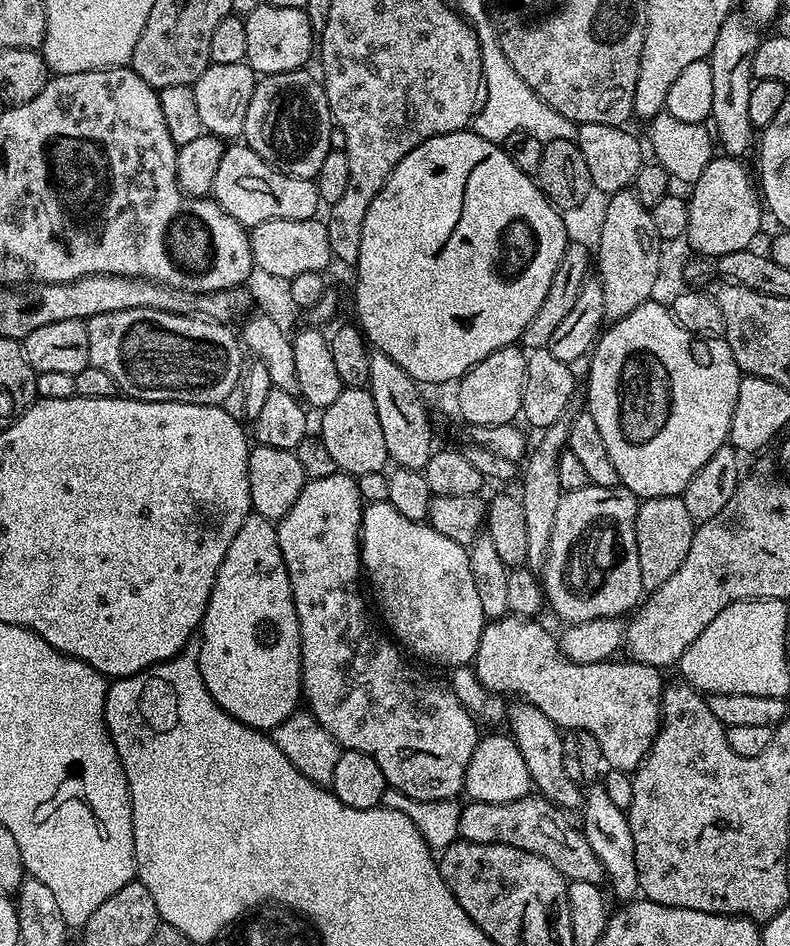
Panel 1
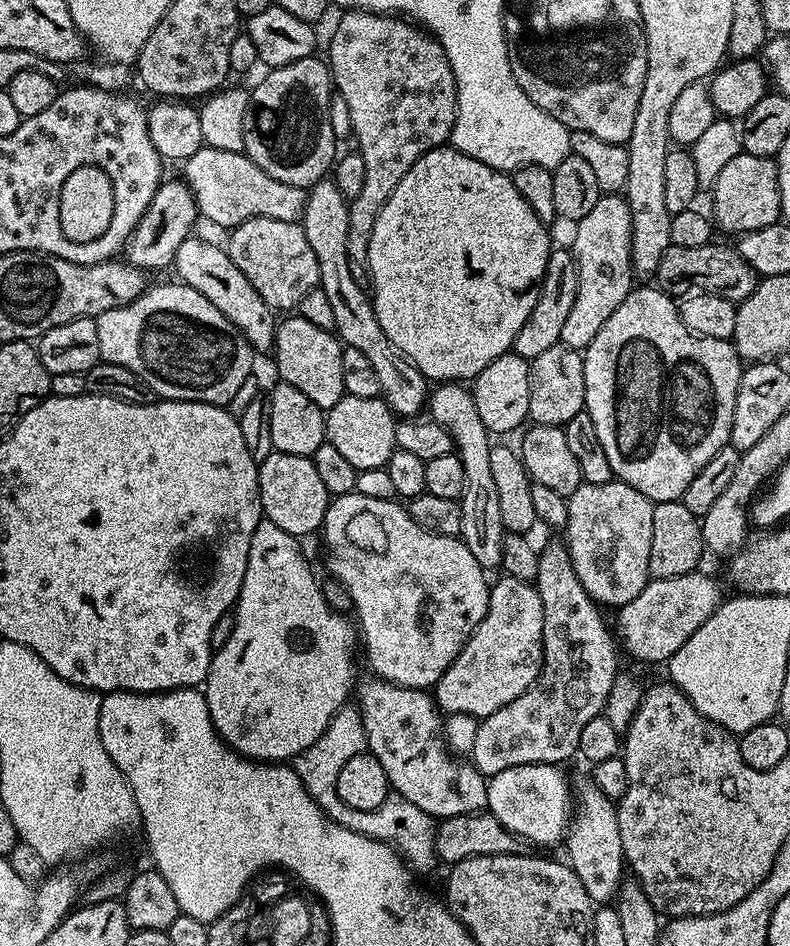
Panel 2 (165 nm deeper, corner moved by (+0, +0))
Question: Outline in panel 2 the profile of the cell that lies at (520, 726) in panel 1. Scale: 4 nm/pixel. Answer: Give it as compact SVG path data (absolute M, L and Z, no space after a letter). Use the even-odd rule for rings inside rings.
M584 774L570 784L571 791L576 791L576 800L580 805L573 807L570 819L566 824L566 835L562 845L568 851L566 863L578 874L578 882L586 886L588 899L597 905L604 906L613 899L622 880L620 870L625 869L622 838L618 835L618 818L616 804L598 790L591 775ZM576 808L576 809L575 809ZM568 836L568 837L567 837Z

